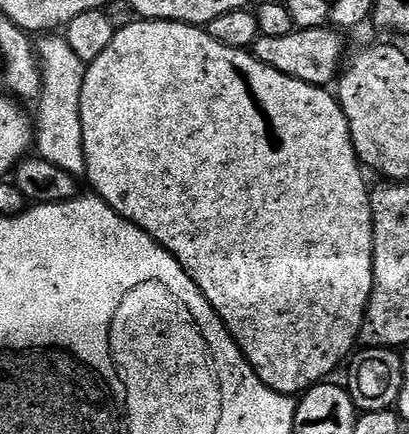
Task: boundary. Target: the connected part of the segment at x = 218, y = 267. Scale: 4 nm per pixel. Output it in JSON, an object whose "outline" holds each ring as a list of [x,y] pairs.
{"outline":[[[139,21],[119,27],[108,49],[88,64],[84,89],[80,93],[80,125],[84,129],[85,178],[90,178],[93,194],[116,209],[120,217],[132,221],[148,233],[196,281],[204,297],[230,331],[238,348],[252,369],[274,391],[291,397],[301,396],[330,375],[360,343],[370,294],[374,288],[374,214],[370,204],[371,188],[366,187],[364,168],[352,145],[348,121],[333,94],[326,87],[317,87],[288,77],[254,58],[249,50],[237,51],[220,45],[209,30],[188,23]]]}

